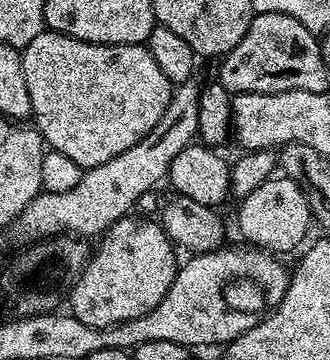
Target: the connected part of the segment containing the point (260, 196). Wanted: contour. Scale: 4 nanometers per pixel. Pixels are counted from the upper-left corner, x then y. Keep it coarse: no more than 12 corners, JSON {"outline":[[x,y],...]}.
{"outline":[[278,174],[241,197],[247,245],[283,254],[312,217],[296,180]]}

